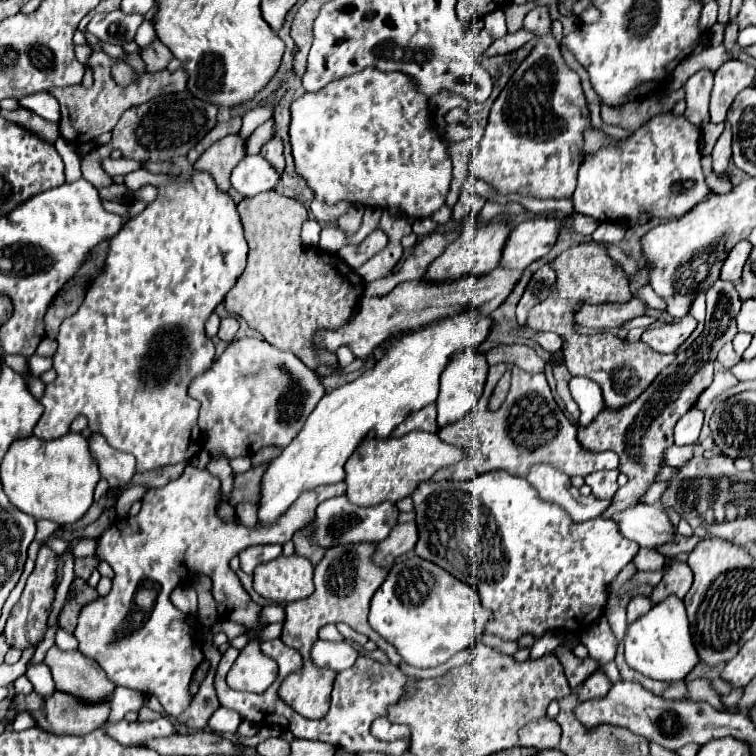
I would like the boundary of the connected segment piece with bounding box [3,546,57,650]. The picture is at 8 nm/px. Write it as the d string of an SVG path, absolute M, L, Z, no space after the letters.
M41 546L37 560L35 560L35 570L29 574L25 590L23 590L19 602L13 606L9 620L5 624L5 630L3 630L5 642L11 648L25 650L25 648L37 646L43 640L43 636L47 632L47 620L49 620L53 600L55 600L55 586L57 586L57 554L49 546Z

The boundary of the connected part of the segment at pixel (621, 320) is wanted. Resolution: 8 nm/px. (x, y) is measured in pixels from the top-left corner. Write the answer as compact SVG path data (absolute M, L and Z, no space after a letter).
M633 298L627 304L583 306L577 312L575 322L589 330L611 330L623 326L627 320L643 316L643 308L647 308L647 304L639 298Z

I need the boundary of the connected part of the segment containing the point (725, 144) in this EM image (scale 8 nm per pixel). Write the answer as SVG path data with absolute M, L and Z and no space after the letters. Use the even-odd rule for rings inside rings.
M725 121L725 128L721 134L721 138L717 140L711 158L713 158L713 172L725 172L727 164L732 159L732 127L728 121Z

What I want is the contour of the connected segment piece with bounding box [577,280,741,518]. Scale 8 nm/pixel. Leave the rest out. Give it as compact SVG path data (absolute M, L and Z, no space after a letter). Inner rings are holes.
M717 280L707 290L707 320L703 332L693 340L693 344L679 352L671 366L667 366L655 382L651 382L651 388L639 396L639 400L633 400L627 404L627 408L609 410L603 408L599 416L587 426L577 426L579 430L579 444L589 448L589 452L603 452L611 450L619 456L619 472L627 474L629 482L627 486L619 488L615 494L613 504L605 510L603 518L621 512L623 508L635 506L637 498L645 494L649 484L653 484L657 470L661 466L663 452L673 446L673 426L675 422L697 402L699 394L713 382L713 362L717 358L717 352L723 344L731 342L737 334L735 316L741 308L741 300L733 288L731 282Z

